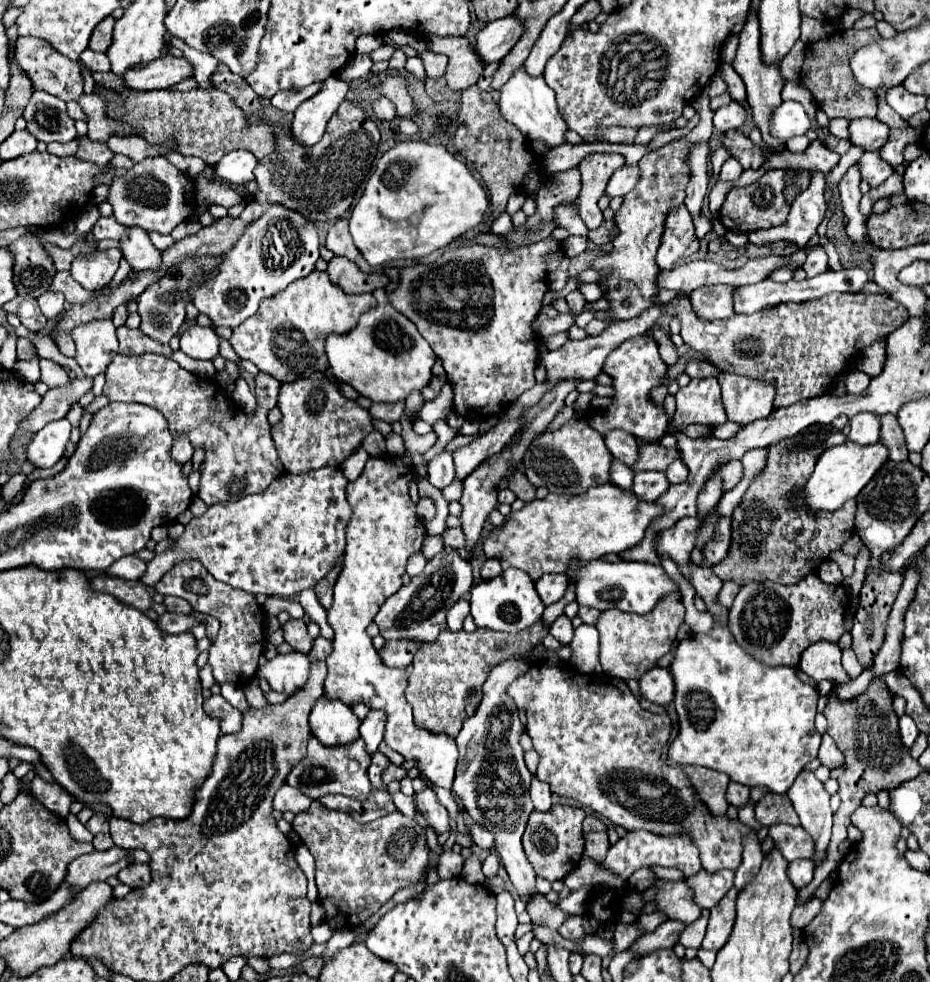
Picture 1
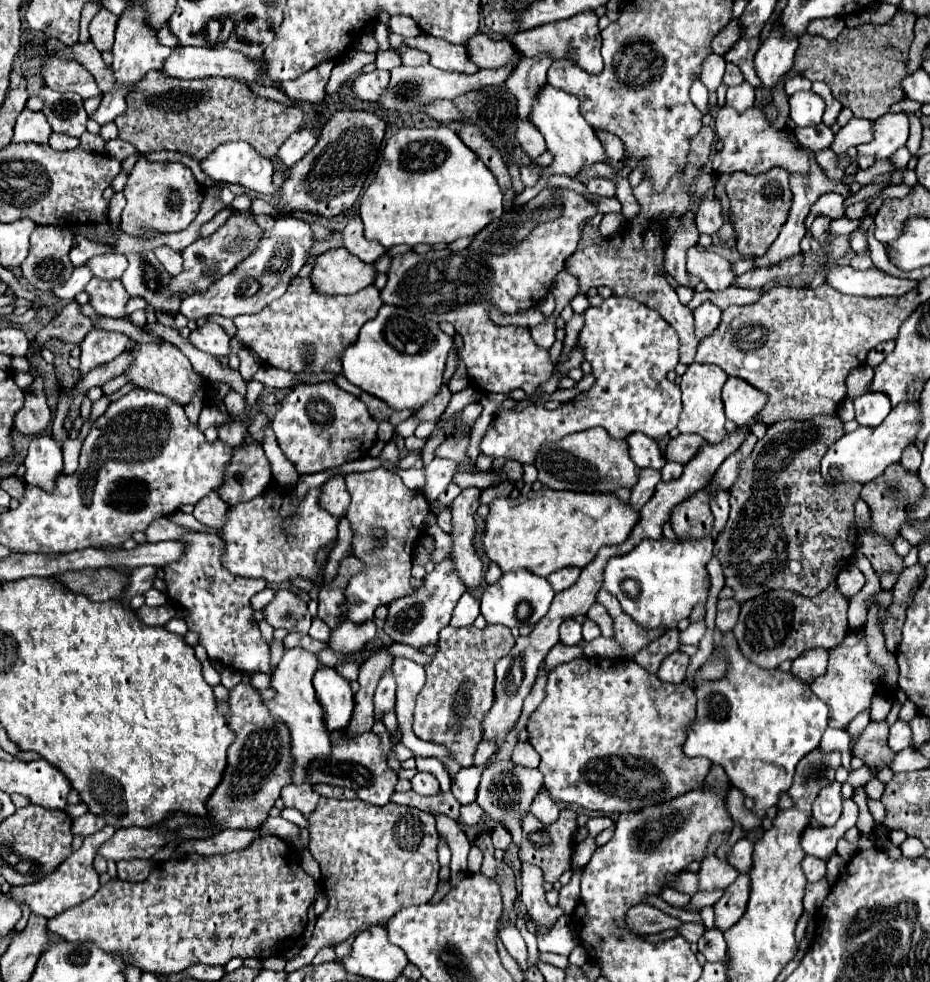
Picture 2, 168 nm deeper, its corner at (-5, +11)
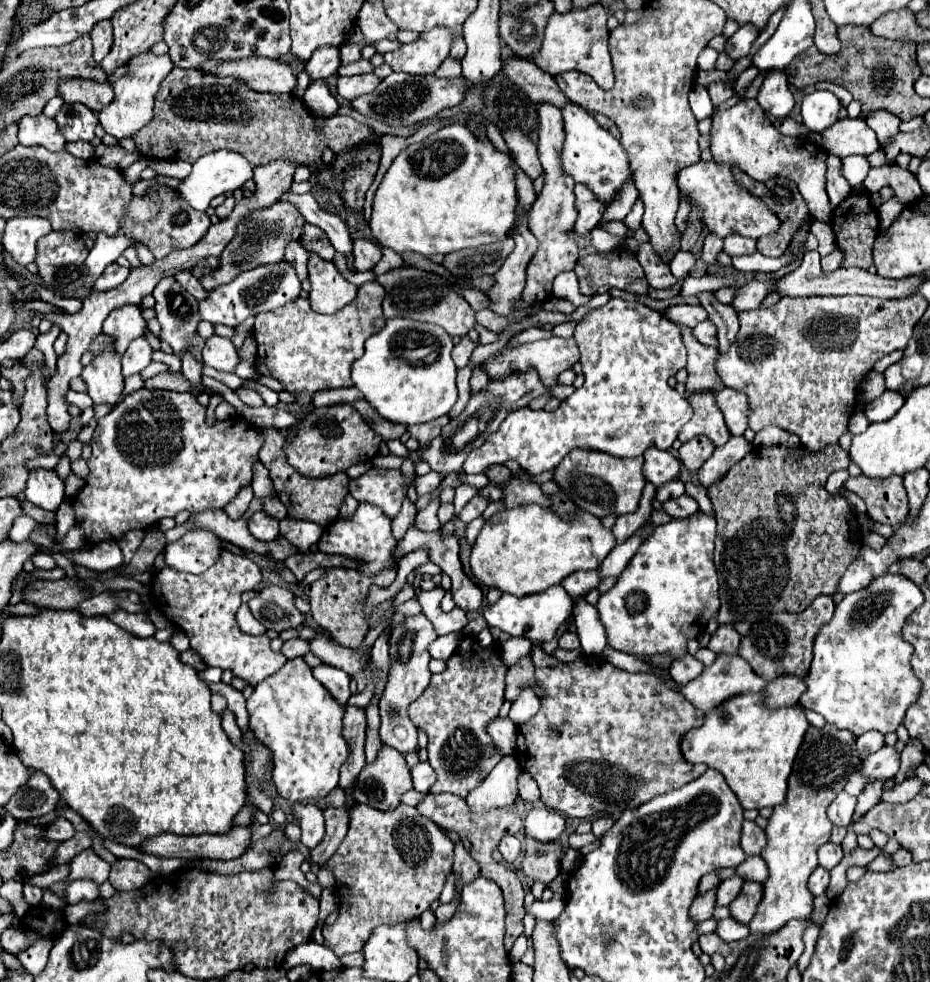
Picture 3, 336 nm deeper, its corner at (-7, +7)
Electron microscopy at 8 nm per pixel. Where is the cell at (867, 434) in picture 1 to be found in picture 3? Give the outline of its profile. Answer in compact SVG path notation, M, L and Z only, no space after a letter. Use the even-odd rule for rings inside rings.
M886 390L880 398L876 398L872 404L866 406L864 414L870 422L884 422L890 420L904 404L902 394L894 394L894 390Z

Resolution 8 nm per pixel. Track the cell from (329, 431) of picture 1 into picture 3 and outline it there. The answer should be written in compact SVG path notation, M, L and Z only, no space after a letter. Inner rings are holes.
M326 406L314 408L306 420L300 420L290 428L292 436L288 438L284 452L288 462L302 474L310 478L324 478L336 472L344 472L358 462L370 462L378 456L382 438L376 438L376 432L362 420L362 416L352 406Z

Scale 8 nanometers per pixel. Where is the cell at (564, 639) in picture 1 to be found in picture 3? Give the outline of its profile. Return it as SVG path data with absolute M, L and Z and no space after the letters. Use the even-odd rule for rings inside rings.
M564 632L564 634L558 638L558 646L564 648L564 650L576 650L576 648L580 648L578 634L576 634L576 632Z

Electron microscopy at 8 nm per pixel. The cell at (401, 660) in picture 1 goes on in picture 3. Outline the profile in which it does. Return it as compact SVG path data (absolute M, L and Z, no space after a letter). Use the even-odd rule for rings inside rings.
M356 706L346 708L342 734L350 746L350 756L340 768L340 788L346 794L346 802L342 808L324 810L326 836L310 852L310 862L314 862L318 868L326 864L326 868L330 868L336 876L340 916L332 926L322 928L324 946L328 946L336 956L360 952L376 926L400 924L428 910L430 904L438 900L446 876L452 870L452 858L454 858L452 840L430 818L424 818L416 808L400 804L396 810L380 811L364 804L356 804L356 800L352 798L352 784L356 782L360 770L366 764L364 762L366 714L362 708Z

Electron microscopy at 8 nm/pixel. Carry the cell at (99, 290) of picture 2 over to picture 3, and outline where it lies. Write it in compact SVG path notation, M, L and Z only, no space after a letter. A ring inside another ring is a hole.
M122 306L110 312L110 316L104 322L104 334L110 334L116 338L114 350L124 352L130 344L130 340L142 336L146 332L146 320L140 314L138 306Z

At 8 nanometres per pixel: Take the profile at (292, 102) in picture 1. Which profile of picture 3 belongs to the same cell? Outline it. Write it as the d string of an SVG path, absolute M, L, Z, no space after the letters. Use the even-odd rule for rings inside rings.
M322 46L308 60L306 72L308 72L310 80L324 80L324 78L336 74L338 66L340 66L340 48L338 46Z

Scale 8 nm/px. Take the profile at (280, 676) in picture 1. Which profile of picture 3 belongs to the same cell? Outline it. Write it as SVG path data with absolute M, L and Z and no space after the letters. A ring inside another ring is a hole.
M302 658L288 660L276 674L268 676L264 682L260 682L252 696L246 700L248 716L250 716L250 728L254 736L272 750L274 760L274 784L278 788L280 798L290 802L300 802L308 798L324 798L330 790L338 786L338 772L340 766L348 758L348 744L342 736L342 718L346 706L340 706L332 694L312 676L310 666Z

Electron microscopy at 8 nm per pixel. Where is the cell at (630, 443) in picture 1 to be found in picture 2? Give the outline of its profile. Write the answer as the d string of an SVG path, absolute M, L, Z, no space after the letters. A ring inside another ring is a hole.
M632 434L626 438L628 448L630 448L630 458L638 468L656 468L660 470L666 460L658 448L658 444L652 438L646 438L644 434Z

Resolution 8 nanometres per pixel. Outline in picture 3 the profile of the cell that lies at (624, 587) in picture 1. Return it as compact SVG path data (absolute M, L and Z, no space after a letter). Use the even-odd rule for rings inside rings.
M700 510L684 520L672 520L654 528L654 532L642 542L638 554L618 576L618 582L606 594L602 594L596 604L600 622L606 630L608 646L634 656L670 654L672 660L680 660L688 654L688 640L698 638L700 630L706 630L706 624L720 608L718 576L712 562L714 536L716 520Z

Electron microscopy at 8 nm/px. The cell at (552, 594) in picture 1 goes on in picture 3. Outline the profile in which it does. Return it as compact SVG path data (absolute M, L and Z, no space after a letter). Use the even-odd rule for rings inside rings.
M592 570L592 572L574 572L574 574L570 574L568 578L562 580L562 586L576 600L576 598L588 594L590 590L598 588L600 580L602 578L600 578L598 570Z

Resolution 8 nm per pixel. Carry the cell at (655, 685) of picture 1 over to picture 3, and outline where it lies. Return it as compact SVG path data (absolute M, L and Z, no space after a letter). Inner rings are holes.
M688 654L688 656L684 656L682 660L672 662L672 666L670 666L670 676L672 676L672 680L674 680L676 684L684 686L684 684L688 684L690 680L694 680L696 676L700 676L702 670L704 670L704 664L702 664L700 660L696 660L694 656Z

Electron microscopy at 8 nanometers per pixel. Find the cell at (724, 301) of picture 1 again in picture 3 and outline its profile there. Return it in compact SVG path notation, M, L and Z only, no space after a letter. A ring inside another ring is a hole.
M704 320L700 326L696 326L694 330L692 330L692 334L694 334L694 338L698 340L698 342L702 342L702 344L706 344L706 346L718 346L718 338L716 338L716 326L714 324L710 324L710 320Z

